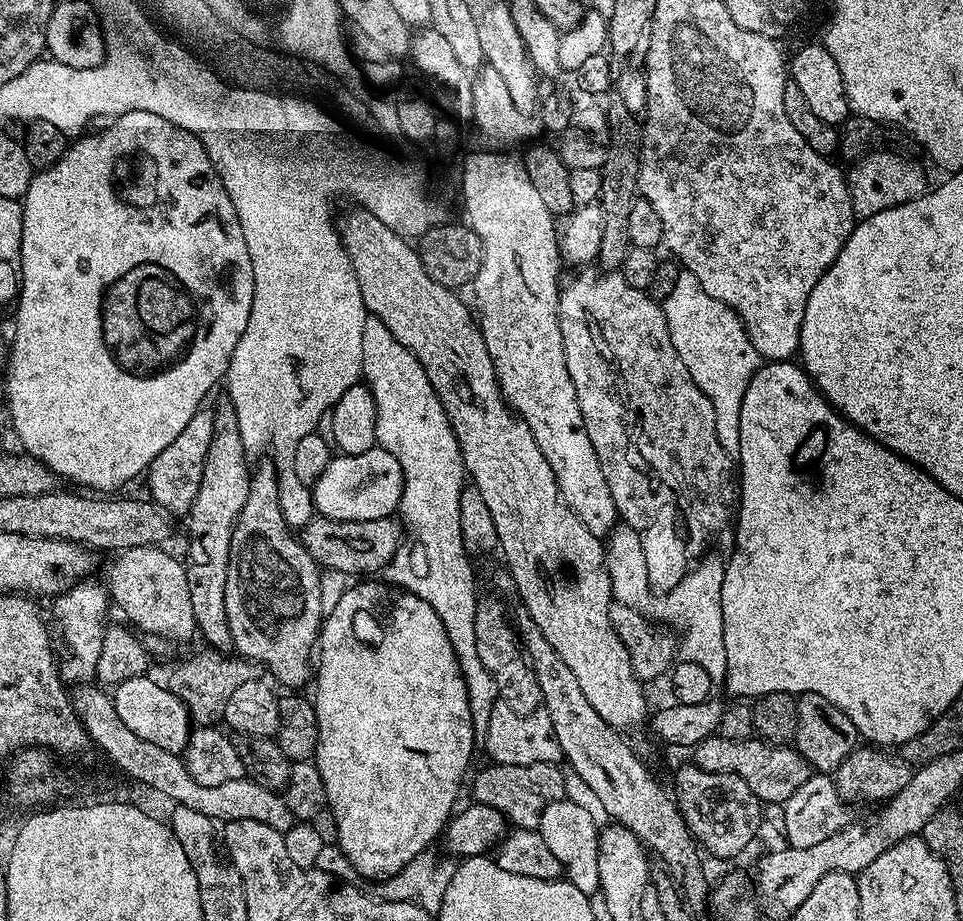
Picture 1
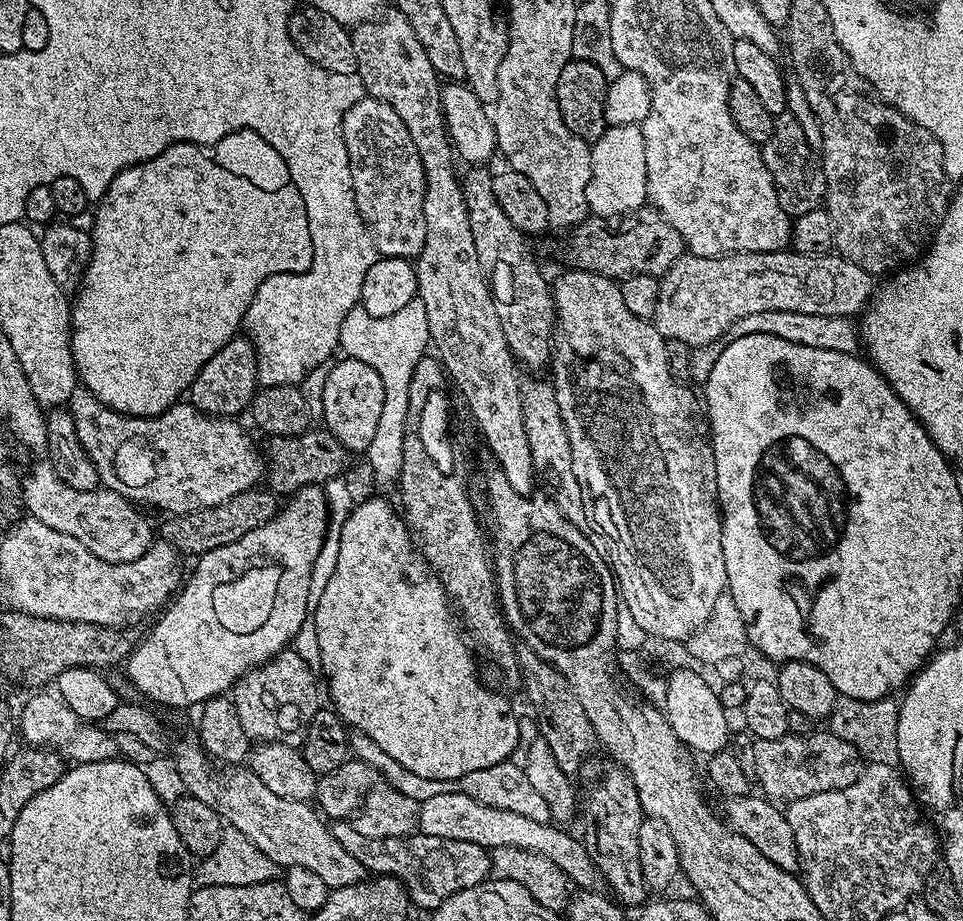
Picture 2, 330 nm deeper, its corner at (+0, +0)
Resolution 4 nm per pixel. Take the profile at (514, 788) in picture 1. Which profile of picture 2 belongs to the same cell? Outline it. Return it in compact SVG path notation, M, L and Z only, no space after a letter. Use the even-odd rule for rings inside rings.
M353 731L351 733L350 752L355 759L366 762L366 766L373 768L377 777L382 778L387 787L406 794L407 798L414 798L421 802L433 797L434 794L453 791L454 794L466 794L467 797L474 798L482 806L513 811L515 814L522 814L525 818L532 818L536 822L549 823L546 798L542 798L542 794L538 794L538 790L534 790L534 786L530 786L530 778L526 778L524 769L519 763L505 762L486 766L486 770L474 770L474 774L462 774L462 778L457 780L435 780L434 778L422 778L418 774L414 774L414 770L406 770L406 766L402 766L402 762L394 762L394 758L390 758L390 754L386 754L386 750L382 750L382 746L378 746L378 742L374 742L374 738L366 738L366 734L361 732Z

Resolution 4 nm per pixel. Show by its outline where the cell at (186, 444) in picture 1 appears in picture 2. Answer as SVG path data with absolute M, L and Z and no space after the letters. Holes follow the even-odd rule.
M247 335L233 336L210 362L202 366L202 370L194 378L190 389L190 402L199 412L206 416L239 417L239 412L247 413L252 407L252 400L258 391L256 378L256 347Z

